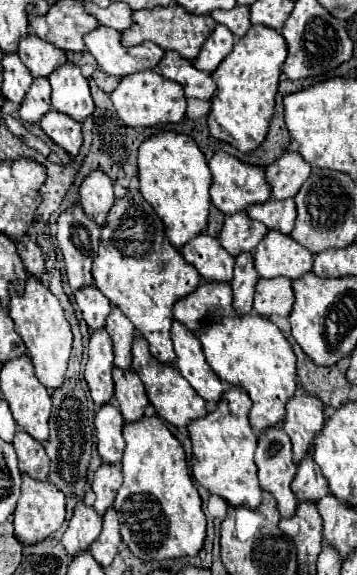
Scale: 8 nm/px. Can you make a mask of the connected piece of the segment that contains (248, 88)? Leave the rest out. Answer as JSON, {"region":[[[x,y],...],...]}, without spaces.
{"region":[[[254,24],[240,40],[236,40],[232,52],[212,74],[218,86],[208,114],[210,134],[214,138],[230,142],[240,152],[252,152],[258,144],[262,144],[274,114],[274,96],[278,92],[278,80],[286,54],[288,46],[284,36],[268,26]]]}

